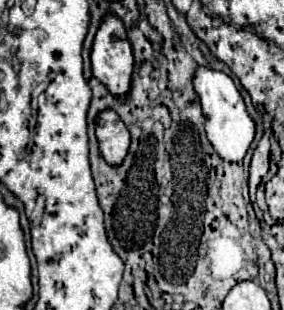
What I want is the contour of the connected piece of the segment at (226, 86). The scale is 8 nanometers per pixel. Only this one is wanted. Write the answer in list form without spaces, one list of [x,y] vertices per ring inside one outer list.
[[[198,66],[196,72],[194,72],[194,90],[196,90],[198,98],[200,98],[202,112],[204,112],[204,118],[206,118],[206,124],[204,124],[206,134],[208,134],[208,140],[212,142],[214,150],[226,162],[240,162],[244,158],[248,146],[254,140],[256,126],[254,126],[254,120],[250,118],[250,114],[246,112],[244,100],[242,100],[240,92],[238,92],[236,84],[224,72]]]

